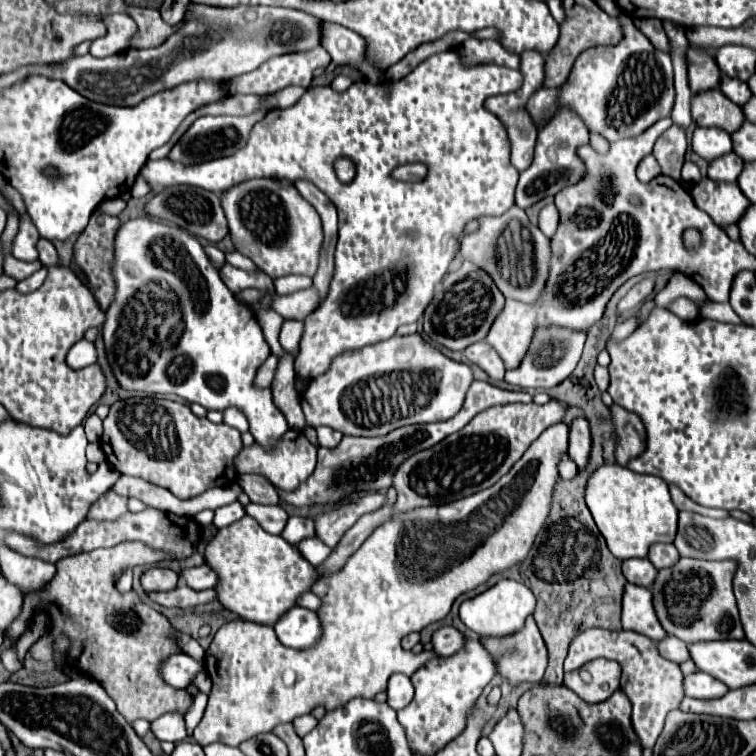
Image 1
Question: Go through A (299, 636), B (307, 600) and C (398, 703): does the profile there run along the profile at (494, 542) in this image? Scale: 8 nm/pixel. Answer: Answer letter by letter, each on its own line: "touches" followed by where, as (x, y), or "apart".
A: touches (305, 648)
B: touches (319, 597)
C: touches (392, 674)

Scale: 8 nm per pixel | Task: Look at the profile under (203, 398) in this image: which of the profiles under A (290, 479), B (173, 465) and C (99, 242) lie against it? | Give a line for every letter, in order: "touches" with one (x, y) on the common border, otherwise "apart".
A: touches (277, 444)
B: touches (149, 394)
C: touches (112, 270)

